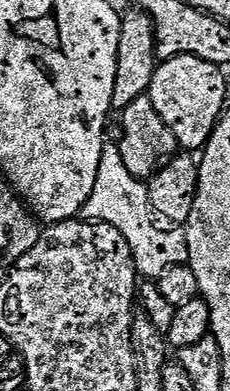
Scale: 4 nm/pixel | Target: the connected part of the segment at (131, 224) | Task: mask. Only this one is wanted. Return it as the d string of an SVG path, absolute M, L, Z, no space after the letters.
M107 145L100 160L100 176L96 180L96 192L92 192L92 200L88 200L81 217L100 226L116 228L116 232L120 232L120 236L128 240L128 248L132 248L134 263L143 279L157 280L172 268L190 264L190 249L185 229L178 228L170 232L174 234L165 234L161 230L163 227L156 221L155 212L150 206L147 183L138 182L136 176L128 172L127 166L124 165L124 156L117 145Z

